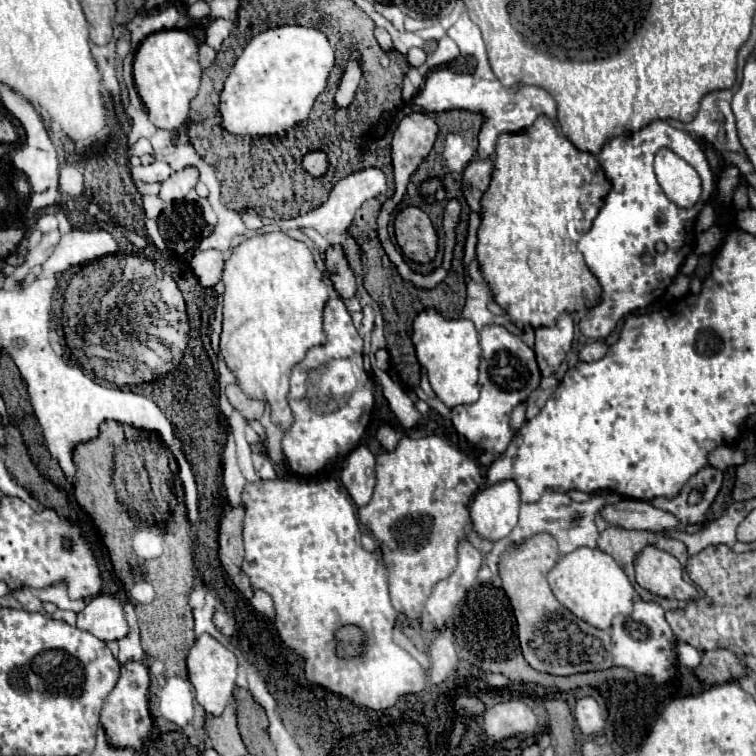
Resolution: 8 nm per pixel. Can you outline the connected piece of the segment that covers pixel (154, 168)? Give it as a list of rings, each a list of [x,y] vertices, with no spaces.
[[[153,162],[149,166],[139,166],[139,174],[135,166],[131,168],[133,180],[143,180],[143,182],[163,182],[169,174],[171,174],[171,168],[165,162]]]

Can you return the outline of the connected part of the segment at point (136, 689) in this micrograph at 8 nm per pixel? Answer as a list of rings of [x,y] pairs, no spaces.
[[[127,662],[125,666],[121,666],[121,678],[107,696],[99,722],[105,730],[107,742],[115,748],[139,750],[143,746],[143,740],[151,736],[153,718],[149,712],[149,672],[143,664]]]

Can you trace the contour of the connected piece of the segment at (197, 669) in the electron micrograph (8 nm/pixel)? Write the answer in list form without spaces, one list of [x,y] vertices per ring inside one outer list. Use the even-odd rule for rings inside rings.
[[[203,634],[201,638],[195,640],[195,646],[191,648],[191,652],[187,656],[187,668],[189,668],[189,680],[197,694],[197,702],[205,708],[207,714],[219,716],[233,696],[235,678],[237,678],[235,654],[231,650],[227,650],[225,646],[221,646],[217,640],[213,640],[209,634]]]

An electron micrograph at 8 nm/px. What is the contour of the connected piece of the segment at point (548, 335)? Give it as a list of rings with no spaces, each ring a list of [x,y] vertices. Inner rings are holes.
[[[563,312],[555,326],[551,328],[537,328],[535,330],[535,354],[537,354],[537,364],[543,376],[555,374],[559,364],[563,362],[567,350],[571,348],[573,340],[573,318]]]

